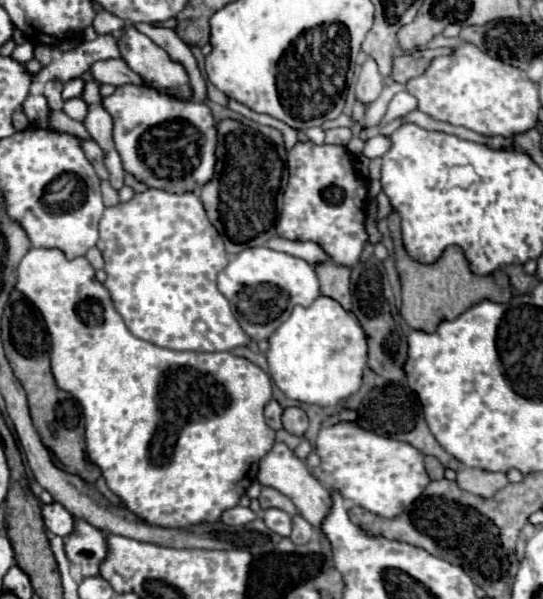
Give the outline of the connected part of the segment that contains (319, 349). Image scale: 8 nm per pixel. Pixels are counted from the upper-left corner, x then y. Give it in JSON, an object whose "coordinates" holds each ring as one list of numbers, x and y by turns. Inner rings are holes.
{"coordinates":[[321,295,307,309,297,305,269,337,267,363,271,379,289,399,323,407,337,405,361,387,367,365,365,331,357,325,357,317,345,311,341,303]]}

